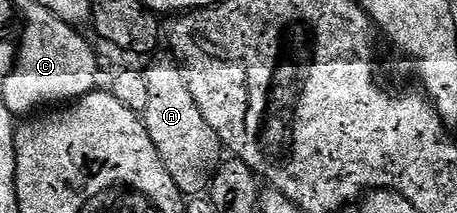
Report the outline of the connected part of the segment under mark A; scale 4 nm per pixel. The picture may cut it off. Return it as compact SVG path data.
M176 62L153 63L150 67L146 66L144 72L147 77L147 86L151 88L149 104L143 116L147 133L151 137L155 149L159 149L159 157L163 157L163 165L167 165L167 173L171 173L171 181L175 181L182 196L204 196L213 183L218 167L223 162L221 138L217 136L215 129L211 129L211 125L207 125L207 117L203 117L203 113L199 113L199 105L195 105L195 97L191 97L191 89L185 80L185 72Z

